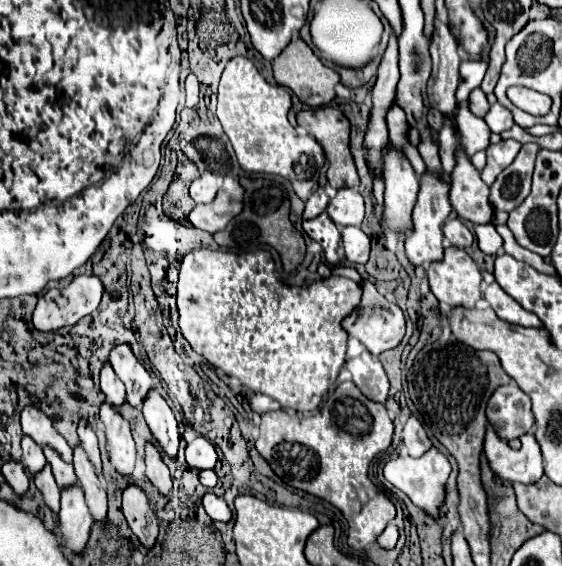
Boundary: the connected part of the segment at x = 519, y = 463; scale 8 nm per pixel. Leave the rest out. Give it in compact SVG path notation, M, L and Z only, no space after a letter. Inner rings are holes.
M534 435L520 437L522 447L508 455L508 447L492 455L492 473L506 483L536 483L542 477L542 455Z

